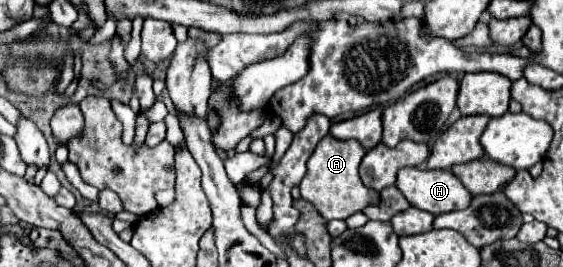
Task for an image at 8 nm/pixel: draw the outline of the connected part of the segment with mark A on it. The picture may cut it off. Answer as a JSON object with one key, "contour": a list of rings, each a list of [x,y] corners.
{"contour":[[[334,136],[322,138],[314,154],[308,160],[308,172],[300,182],[300,194],[304,200],[312,202],[326,220],[346,220],[348,216],[364,210],[368,204],[378,204],[380,194],[362,184],[358,166],[366,150],[356,140],[336,140]]]}

